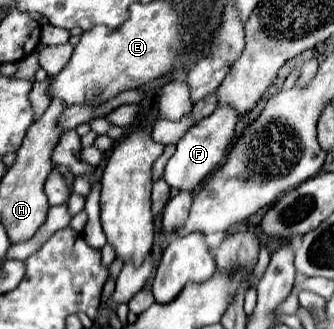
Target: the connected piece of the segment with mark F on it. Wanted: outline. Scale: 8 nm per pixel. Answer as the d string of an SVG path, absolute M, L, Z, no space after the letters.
M218 107L210 117L202 119L194 127L188 129L188 133L178 141L176 153L166 163L164 179L174 189L196 189L224 159L232 139L234 139L234 127L236 127L236 111L232 107Z

